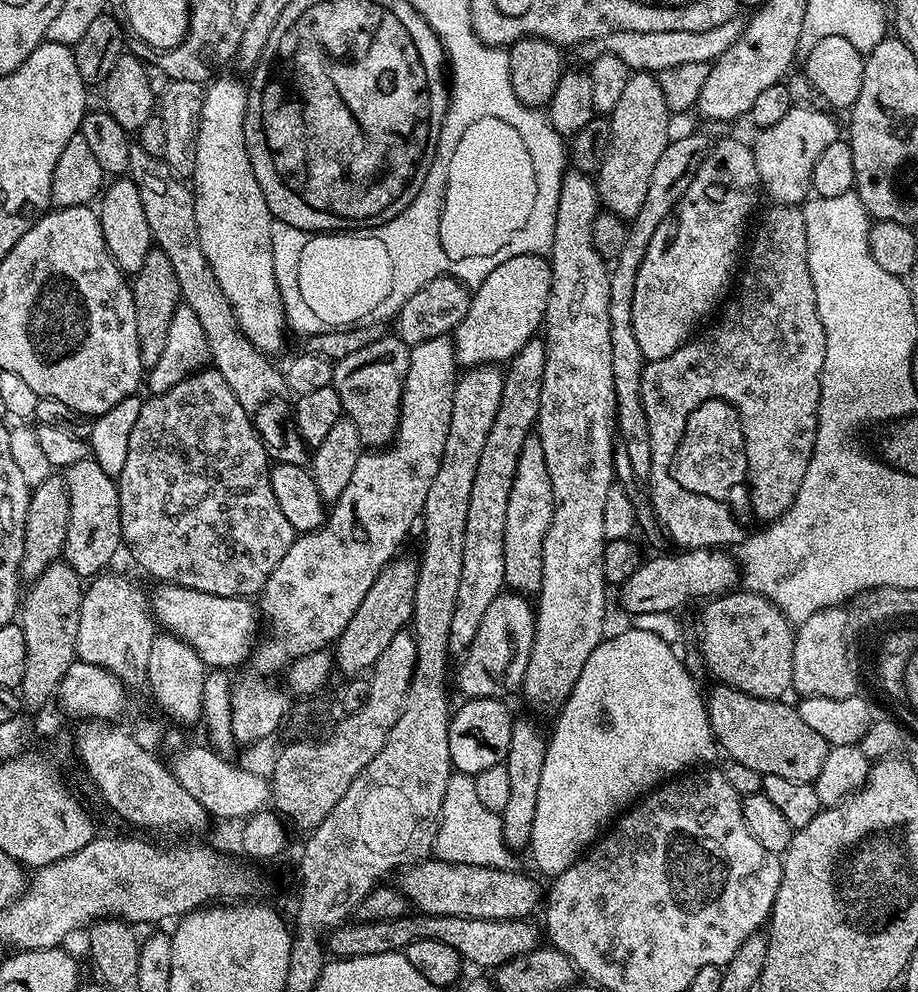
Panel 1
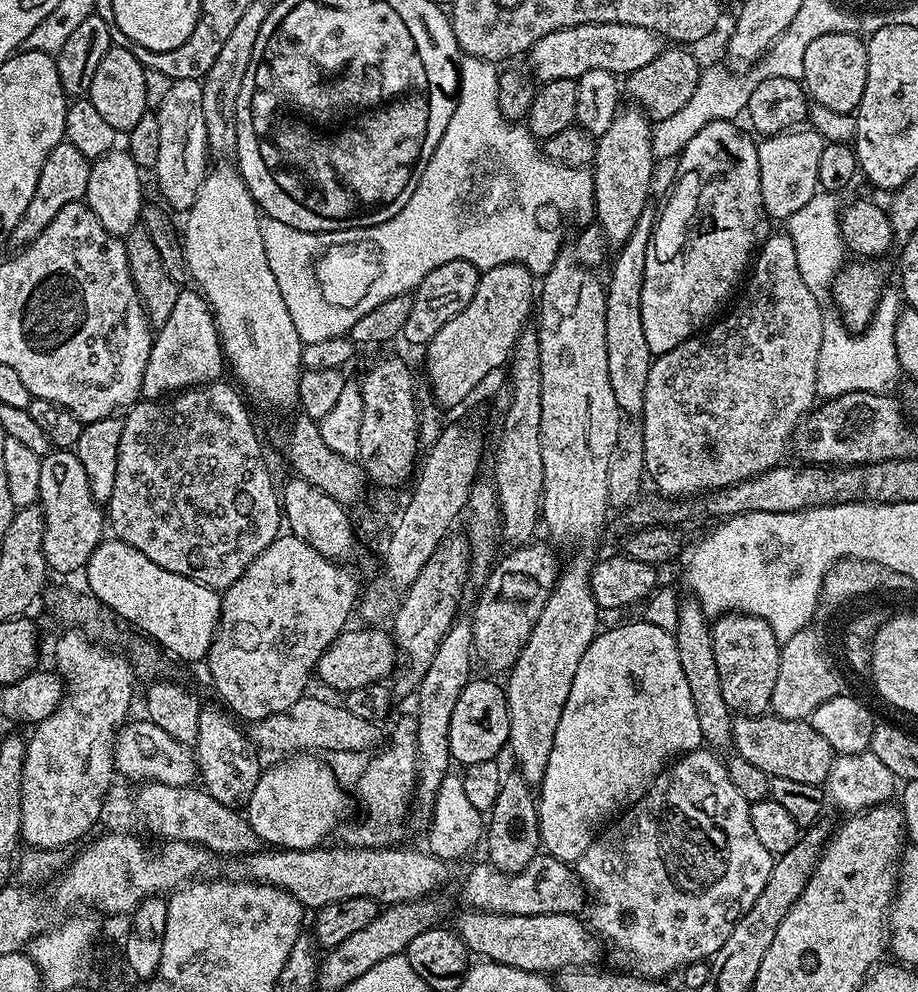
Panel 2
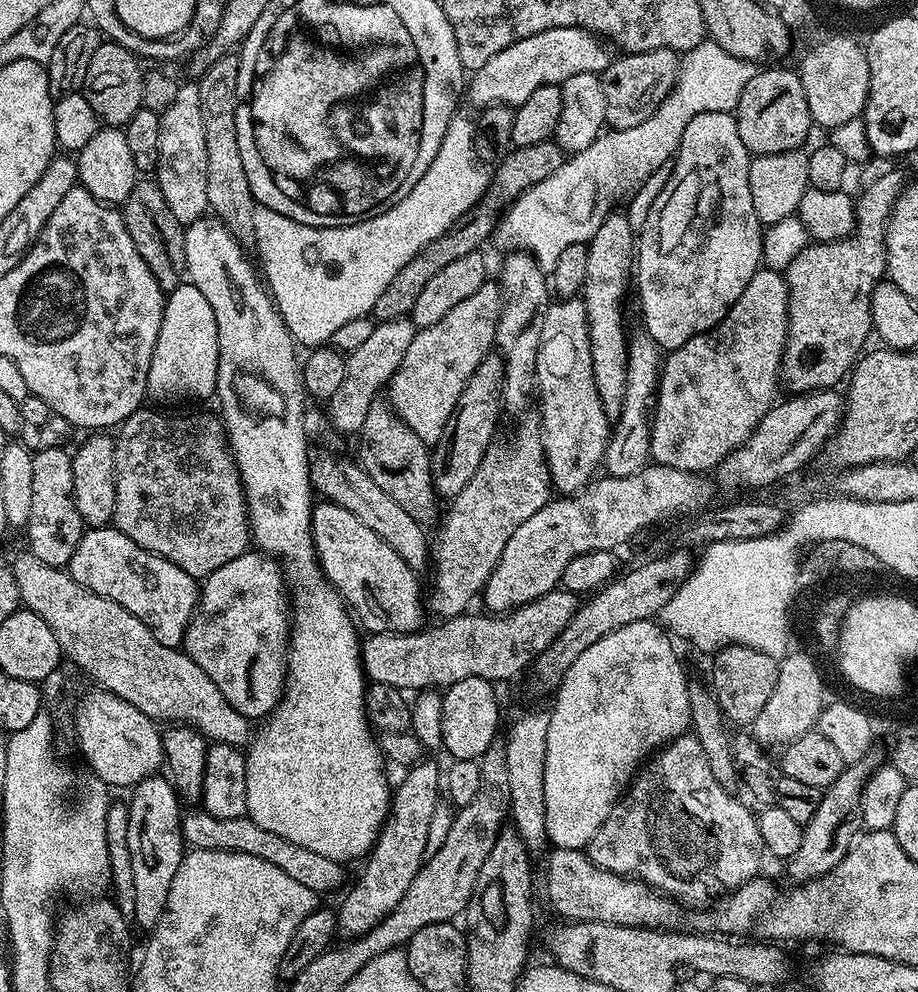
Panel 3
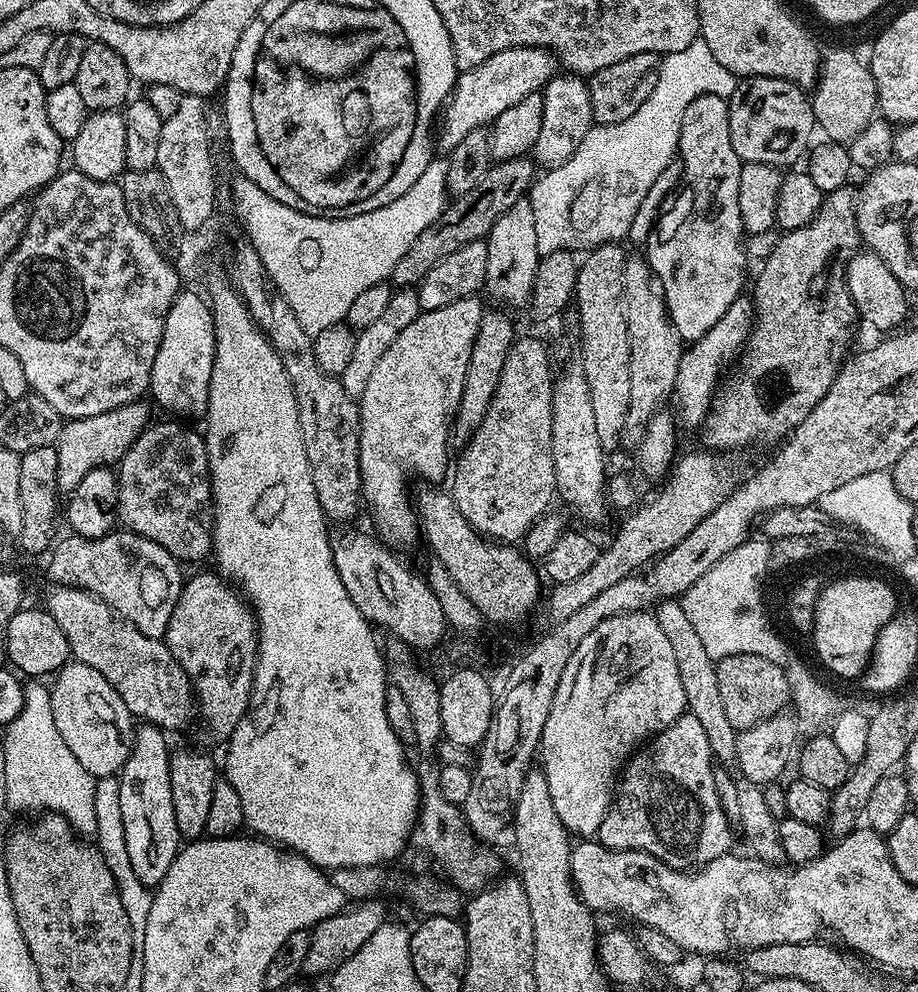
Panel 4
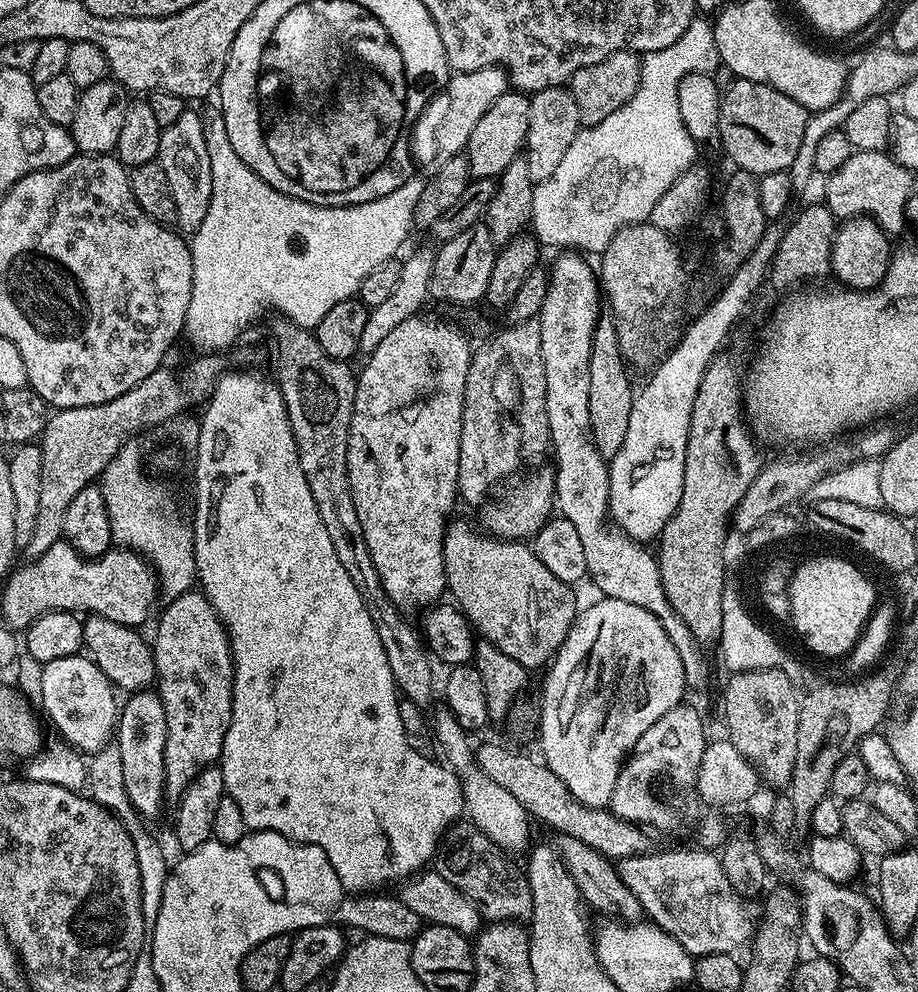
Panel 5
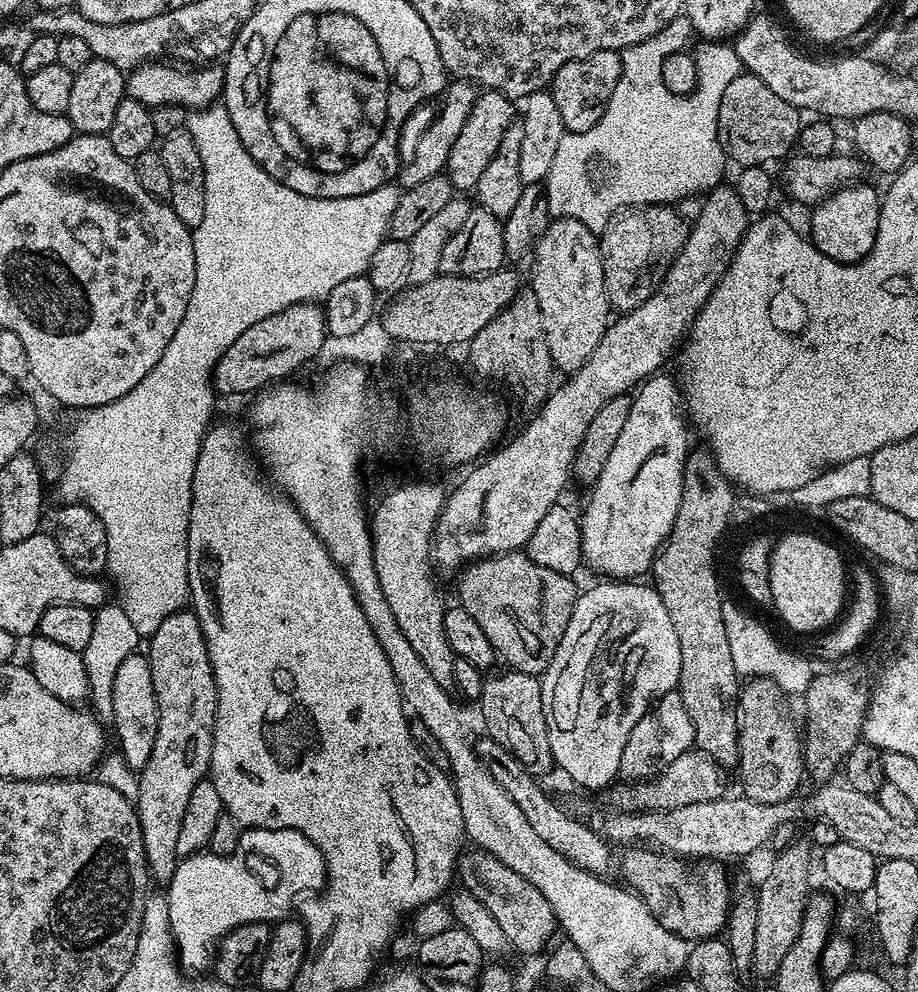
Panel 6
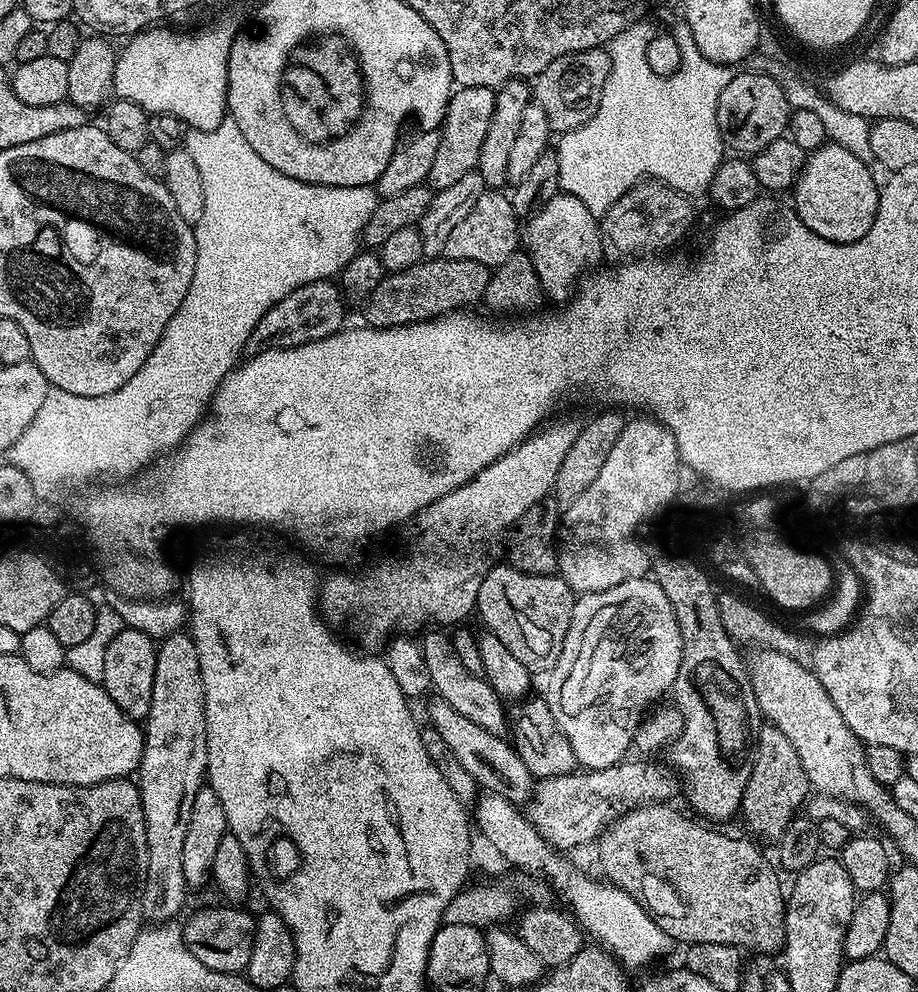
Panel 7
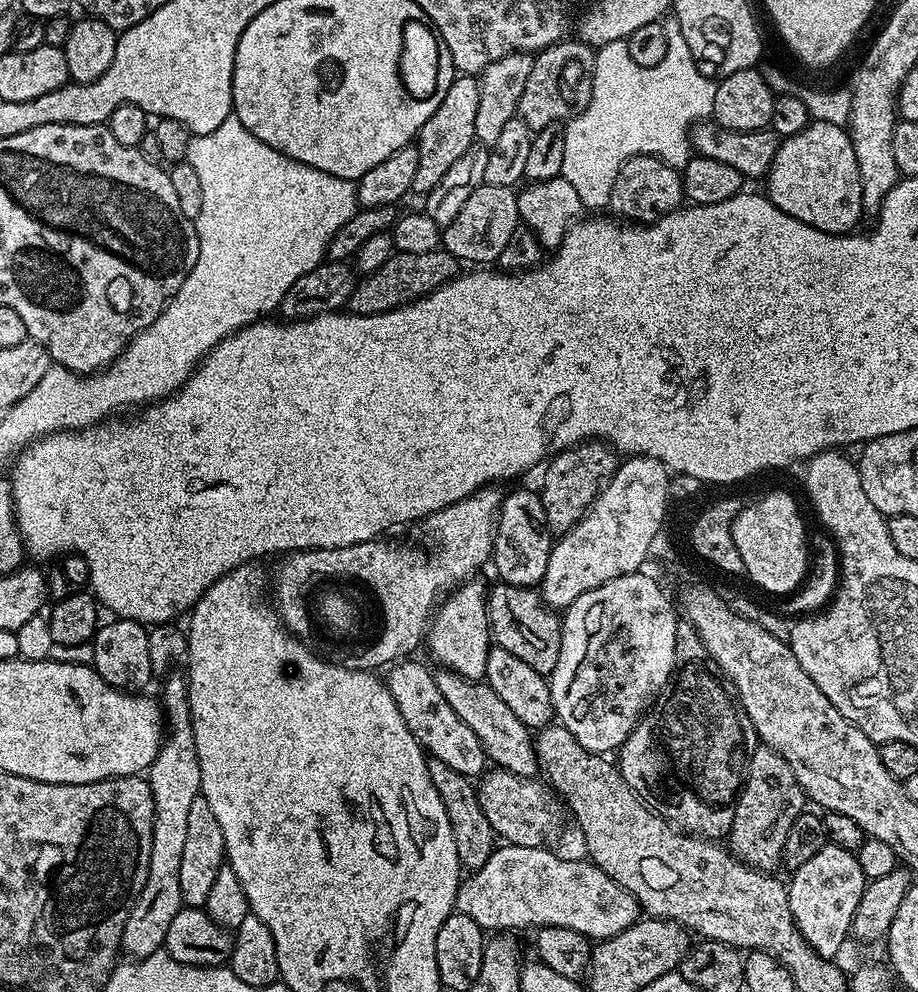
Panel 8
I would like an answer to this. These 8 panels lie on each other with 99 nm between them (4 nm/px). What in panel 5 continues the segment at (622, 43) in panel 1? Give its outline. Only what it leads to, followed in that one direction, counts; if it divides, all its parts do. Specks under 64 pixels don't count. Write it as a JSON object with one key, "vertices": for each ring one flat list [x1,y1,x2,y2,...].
{"vertices":[[497,66,483,68,482,70,470,70,469,72,452,72,448,77,446,93,448,92,448,105,444,108,444,117,436,128,436,153,428,164,429,173,442,170,450,158,461,155,468,147,468,139,482,119,482,114,502,98,504,92,509,91,510,77,505,69]]}

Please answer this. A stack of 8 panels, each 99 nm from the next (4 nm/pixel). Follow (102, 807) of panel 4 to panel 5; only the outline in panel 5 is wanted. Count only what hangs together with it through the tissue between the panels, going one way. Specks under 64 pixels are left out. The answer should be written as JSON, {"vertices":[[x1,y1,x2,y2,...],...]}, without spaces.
{"vertices":[[114,742,107,744,102,750,91,753,87,761,87,795,91,796,98,806,107,808,112,815,118,817,122,826,130,834,134,842,134,850,138,858,138,870,140,871,140,894,142,896,142,914,145,925,151,926,158,918,158,906,162,902,162,890,170,871,170,860,164,857,164,848,152,837,152,832,147,828,145,817,137,816,134,806,126,794,122,775,122,754,120,747]]}

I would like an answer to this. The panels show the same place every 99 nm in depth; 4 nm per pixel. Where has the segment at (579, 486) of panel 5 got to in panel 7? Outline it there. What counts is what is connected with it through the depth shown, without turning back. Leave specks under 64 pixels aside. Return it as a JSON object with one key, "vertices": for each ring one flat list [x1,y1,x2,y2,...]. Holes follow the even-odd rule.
{"vertices":[[558,194,527,217,522,228,522,248,527,252,534,270,538,270,540,286,545,297,569,297,577,285,580,270,600,256,602,233,600,220,578,198],[580,272,580,273,579,273],[576,275,577,280,576,280]]}

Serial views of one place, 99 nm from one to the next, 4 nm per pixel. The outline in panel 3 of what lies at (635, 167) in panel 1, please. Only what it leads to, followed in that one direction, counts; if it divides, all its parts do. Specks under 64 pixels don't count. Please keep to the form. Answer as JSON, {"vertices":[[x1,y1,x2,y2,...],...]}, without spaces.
{"vertices":[[619,210,609,212,608,217,598,226,598,234,588,241,586,254,586,282,582,299,586,306,586,318,590,330,590,362,594,366,594,384,598,386,598,398,602,398,602,410,606,410,609,421,616,421,622,414,622,398,626,398,626,366,630,336,624,333,624,295,630,292,630,277,634,272,636,245,638,243,634,224,627,220]]}

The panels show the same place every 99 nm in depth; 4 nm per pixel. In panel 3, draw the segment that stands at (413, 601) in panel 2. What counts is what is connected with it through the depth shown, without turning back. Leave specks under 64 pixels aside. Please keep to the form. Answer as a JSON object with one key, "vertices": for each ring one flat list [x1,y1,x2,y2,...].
{"vertices":[[528,420,513,440,502,440,488,447,462,494,451,497,452,509,440,528,440,537,431,545,430,560,434,568,436,564,436,596,427,597,426,608,436,618,469,611,468,603,483,593,484,583,492,576,498,558,502,558,506,542,510,542,510,534,553,499,552,476,544,457,539,423]]}

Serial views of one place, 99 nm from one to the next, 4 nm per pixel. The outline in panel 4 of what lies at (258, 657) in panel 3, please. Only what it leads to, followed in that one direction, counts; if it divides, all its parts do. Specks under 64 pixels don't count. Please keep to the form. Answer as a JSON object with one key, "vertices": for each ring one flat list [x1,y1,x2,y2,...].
{"vertices":[[212,572,185,579,163,641,192,683,198,712,208,719,209,730,227,738,252,703,258,629,247,599,223,576]]}

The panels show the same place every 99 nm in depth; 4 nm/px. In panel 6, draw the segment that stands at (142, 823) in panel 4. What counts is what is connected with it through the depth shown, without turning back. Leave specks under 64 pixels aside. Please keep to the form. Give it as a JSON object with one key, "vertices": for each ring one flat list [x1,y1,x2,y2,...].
{"vertices":[[130,653,119,664,113,682,112,705,114,707,112,728,117,738,120,739,118,750,124,756,129,768,142,769,150,758,150,750,154,744,154,734,158,724,154,678,150,674,147,657,143,653]]}

